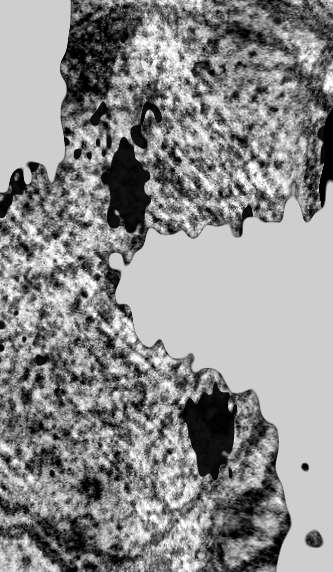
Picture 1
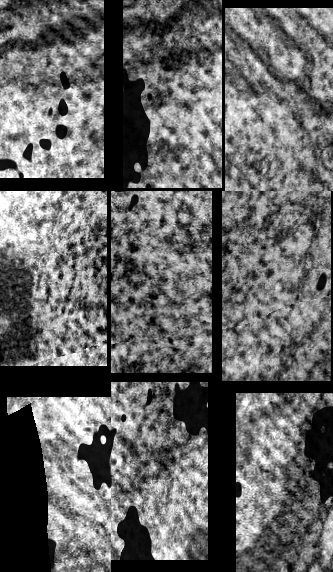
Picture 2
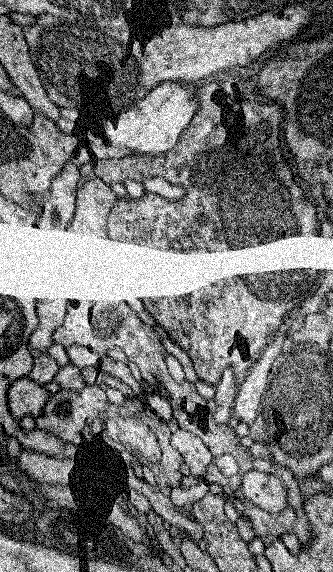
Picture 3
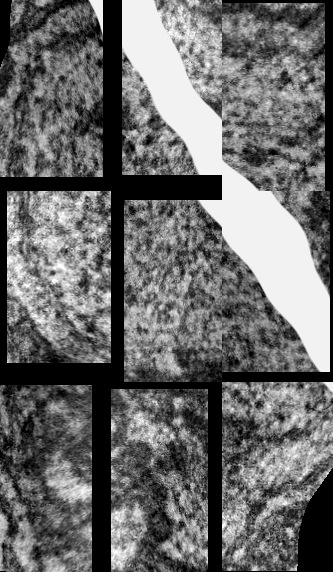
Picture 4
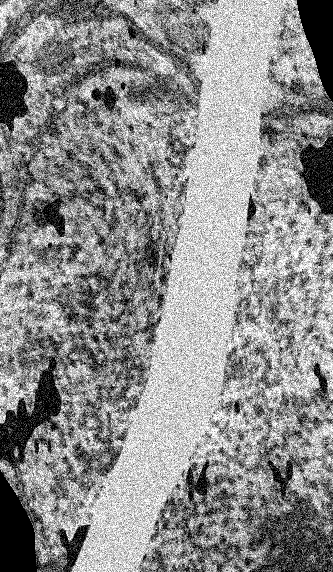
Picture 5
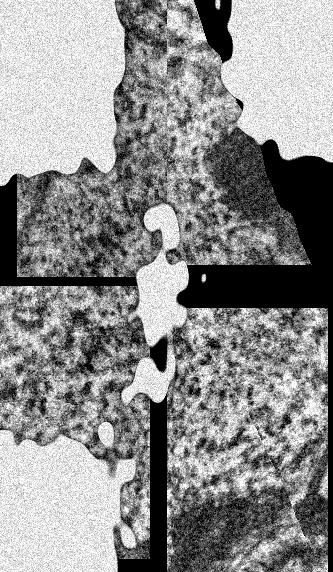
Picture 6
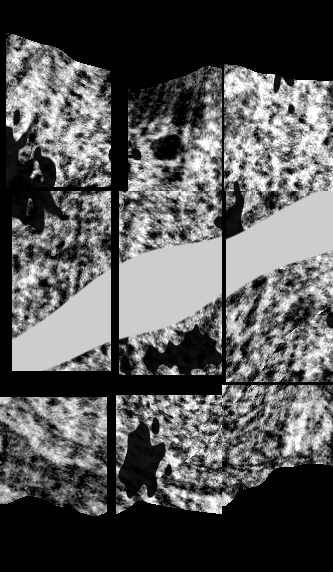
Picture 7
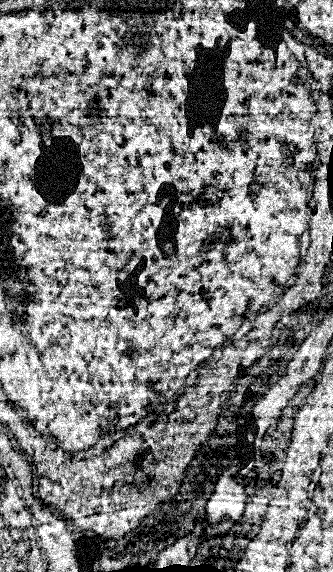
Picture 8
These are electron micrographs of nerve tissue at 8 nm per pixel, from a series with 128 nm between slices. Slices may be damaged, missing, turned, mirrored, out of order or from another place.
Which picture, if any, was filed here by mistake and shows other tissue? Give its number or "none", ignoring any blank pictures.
3

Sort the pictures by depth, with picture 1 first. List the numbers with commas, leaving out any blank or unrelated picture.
1, 5, 7, 6, 8, 2, 4

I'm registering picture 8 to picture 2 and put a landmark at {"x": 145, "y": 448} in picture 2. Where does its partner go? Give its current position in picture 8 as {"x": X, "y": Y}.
{"x": 90, "y": 400}

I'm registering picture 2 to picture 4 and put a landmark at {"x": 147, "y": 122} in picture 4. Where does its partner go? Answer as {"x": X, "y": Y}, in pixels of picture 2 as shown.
{"x": 202, "y": 163}

